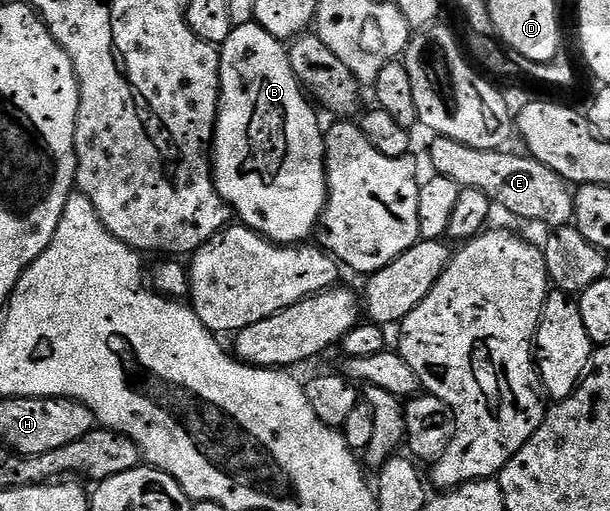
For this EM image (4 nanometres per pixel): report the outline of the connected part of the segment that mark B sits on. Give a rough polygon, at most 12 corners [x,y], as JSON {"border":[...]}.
{"border":[[252,21],[218,48],[215,191],[299,245],[327,207],[324,124]]}

